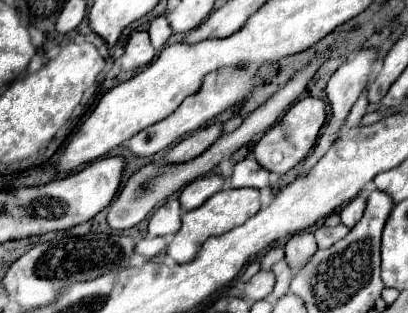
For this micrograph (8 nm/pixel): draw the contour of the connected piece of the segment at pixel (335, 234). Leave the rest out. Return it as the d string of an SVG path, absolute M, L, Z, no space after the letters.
M320 225L314 235L316 235L316 243L318 243L318 249L326 249L330 245L334 245L336 241L340 241L350 229L346 225L336 225L336 227L326 227L326 225Z

